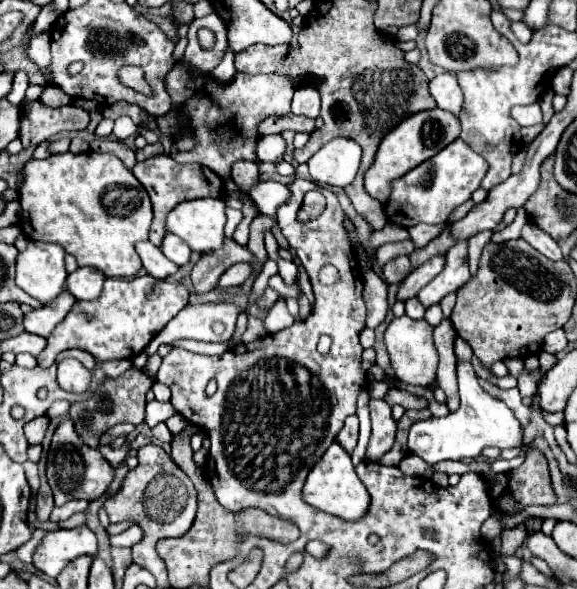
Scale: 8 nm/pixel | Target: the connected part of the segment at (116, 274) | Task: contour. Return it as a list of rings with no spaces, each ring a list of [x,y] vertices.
[[[83,152],[83,154],[55,154],[45,160],[29,160],[23,166],[25,184],[19,188],[19,202],[23,208],[21,230],[31,240],[55,242],[65,248],[67,254],[77,258],[79,266],[91,266],[101,270],[107,278],[131,278],[139,272],[141,262],[135,252],[135,242],[147,240],[151,226],[151,202],[141,182],[115,158],[113,154]]]

